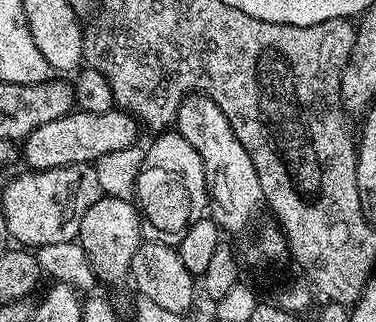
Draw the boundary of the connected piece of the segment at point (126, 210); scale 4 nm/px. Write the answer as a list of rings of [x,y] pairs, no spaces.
[[[101,195],[83,214],[78,225],[78,241],[89,256],[95,279],[99,283],[116,284],[129,275],[131,258],[142,238],[140,228],[142,229],[141,215],[124,198]]]

